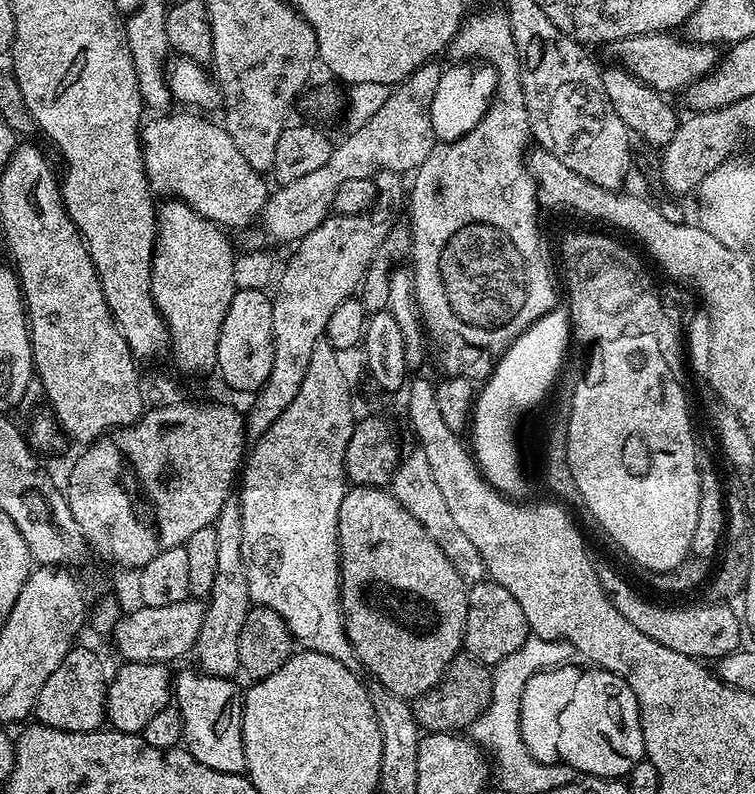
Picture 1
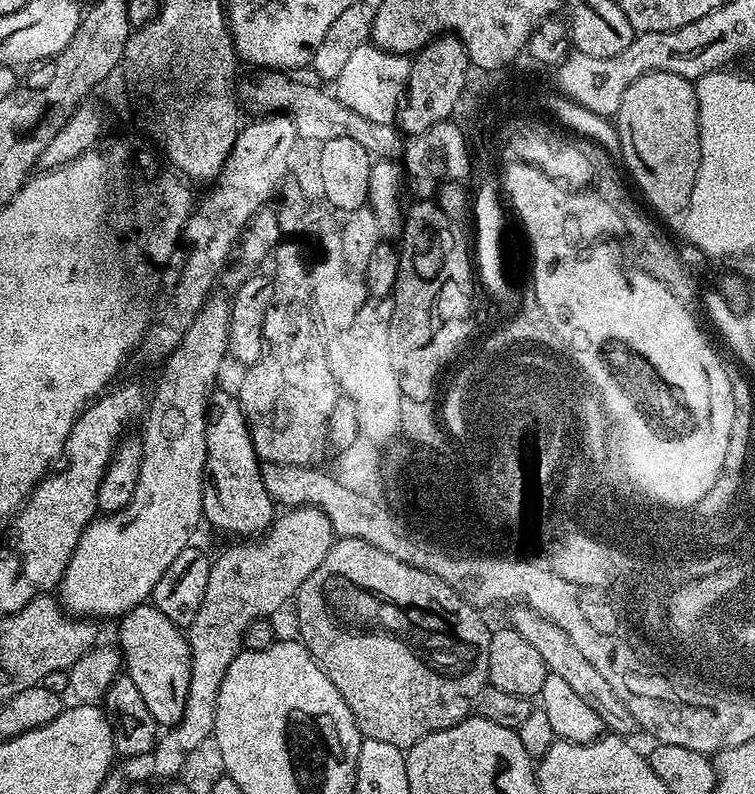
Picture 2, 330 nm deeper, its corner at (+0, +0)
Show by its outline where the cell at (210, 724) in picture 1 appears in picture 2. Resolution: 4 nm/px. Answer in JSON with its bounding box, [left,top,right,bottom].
[118,602,192,725]

